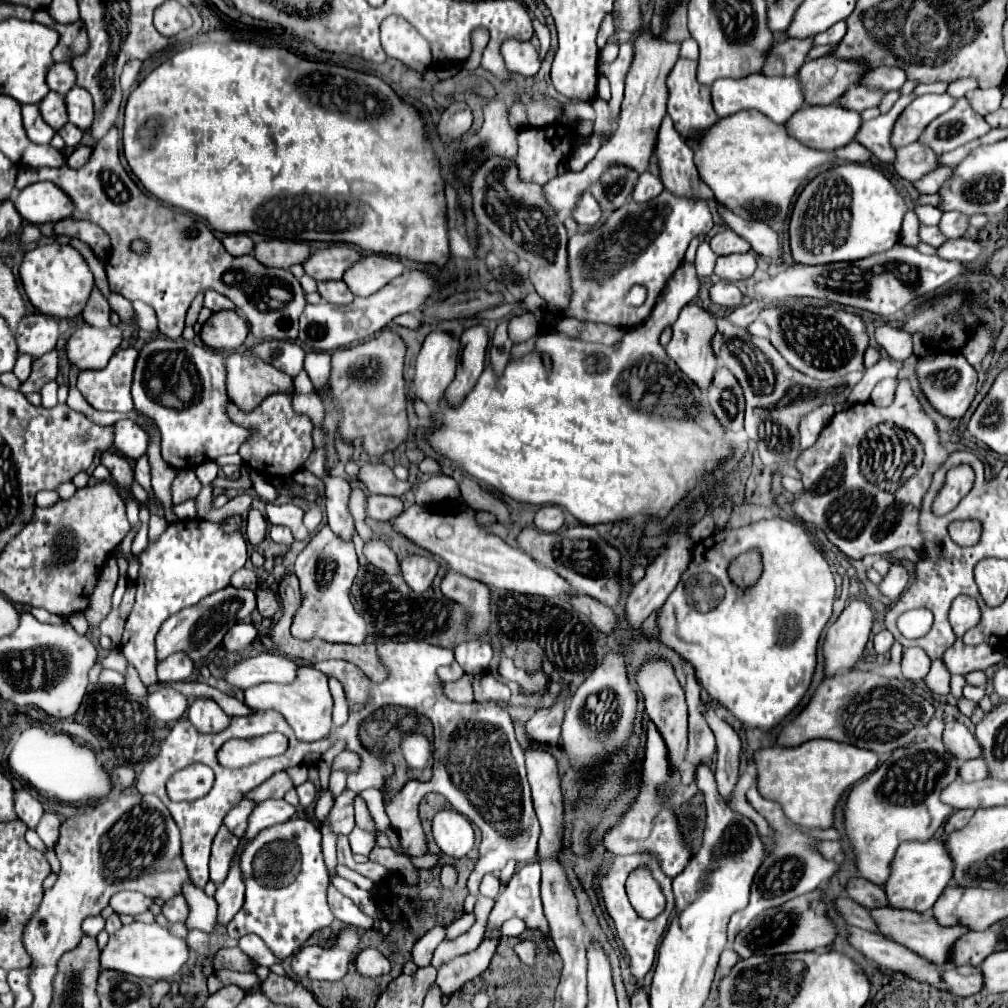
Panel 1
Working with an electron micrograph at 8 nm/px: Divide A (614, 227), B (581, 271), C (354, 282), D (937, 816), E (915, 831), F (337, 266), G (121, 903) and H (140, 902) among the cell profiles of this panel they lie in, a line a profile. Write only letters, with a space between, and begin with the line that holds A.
A B
C
D E
F
G H

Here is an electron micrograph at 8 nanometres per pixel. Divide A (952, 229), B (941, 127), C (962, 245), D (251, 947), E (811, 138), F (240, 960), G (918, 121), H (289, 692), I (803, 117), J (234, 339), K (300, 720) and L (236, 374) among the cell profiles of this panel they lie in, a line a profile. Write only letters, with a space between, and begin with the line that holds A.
A
B
C
D
E I
F
G
H K
J
L

